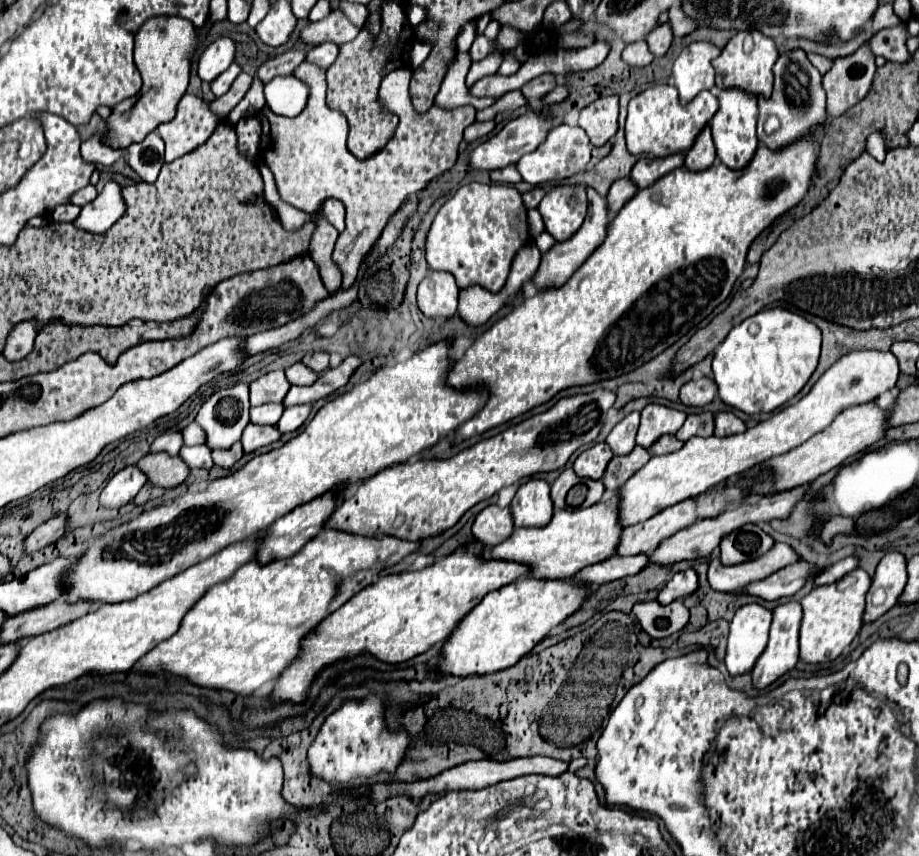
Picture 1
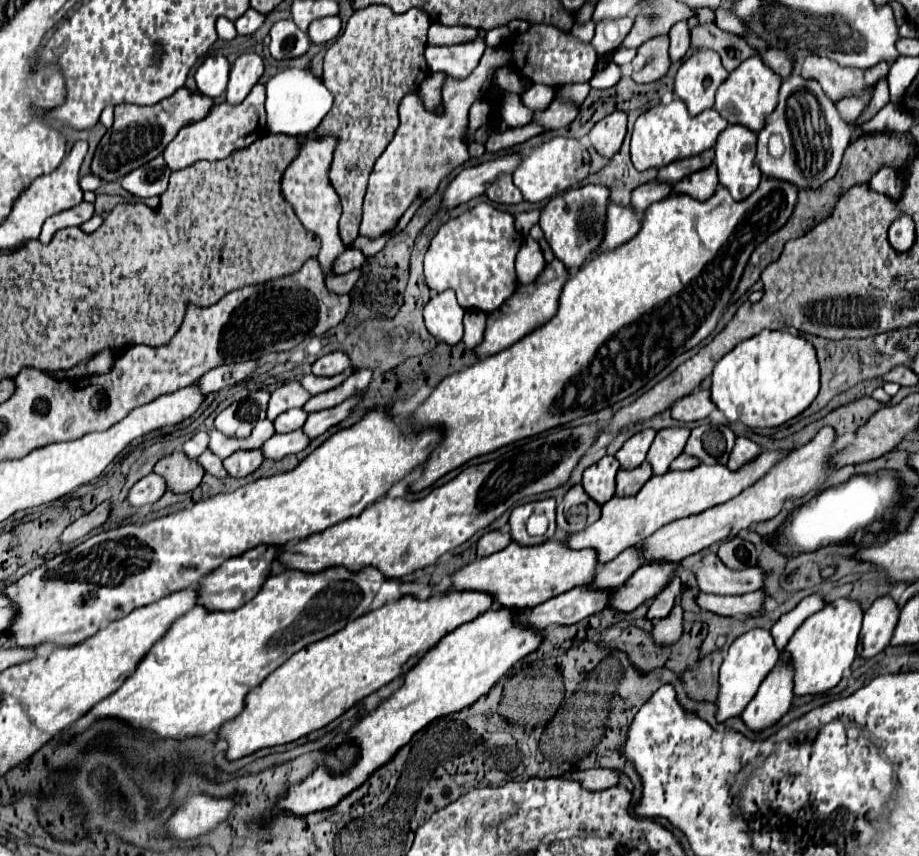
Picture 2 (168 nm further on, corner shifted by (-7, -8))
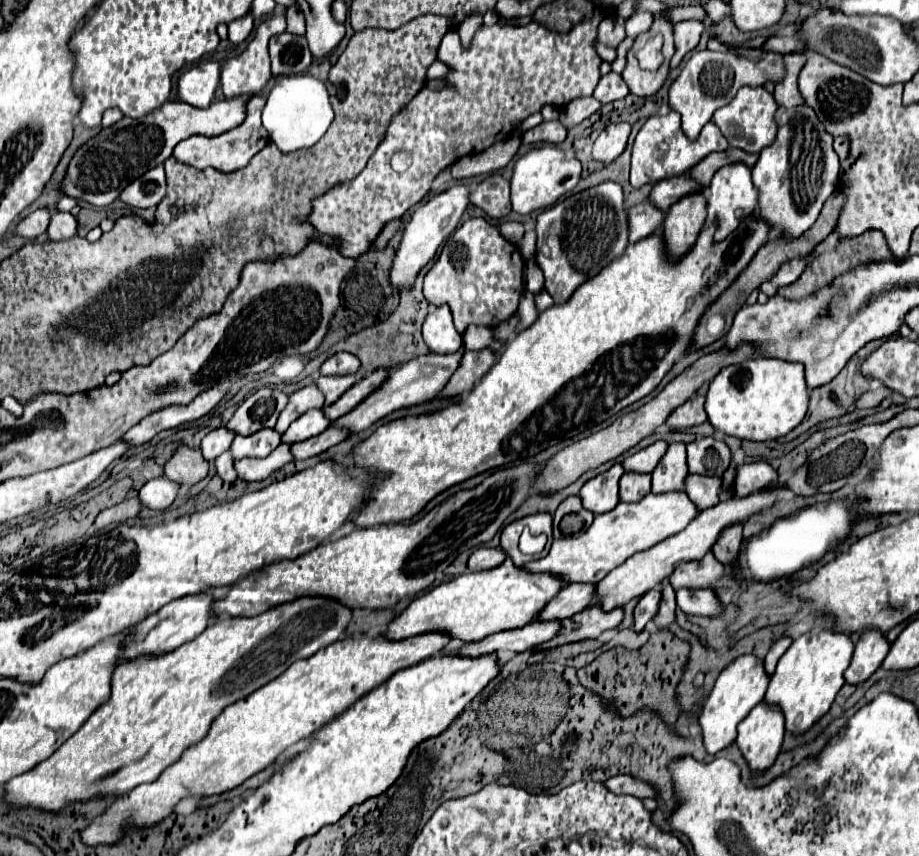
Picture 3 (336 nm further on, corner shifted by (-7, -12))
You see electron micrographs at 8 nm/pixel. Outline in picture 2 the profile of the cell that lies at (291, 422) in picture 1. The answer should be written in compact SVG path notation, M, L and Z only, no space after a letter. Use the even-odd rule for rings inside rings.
M356 395L356 397L346 399L344 403L332 407L332 409L324 409L324 411L318 411L318 413L310 413L308 421L302 427L304 433L308 437L312 437L312 439L318 437L318 435L322 435L322 433L326 433L330 427L334 427L334 425L342 423L344 419L348 419L350 413L352 413L352 409L358 405L358 401L360 401L360 397Z

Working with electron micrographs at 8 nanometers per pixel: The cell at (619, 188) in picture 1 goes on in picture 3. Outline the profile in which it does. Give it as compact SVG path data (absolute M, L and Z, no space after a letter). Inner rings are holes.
M688 175L670 177L668 181L658 181L652 187L652 193L650 193L648 201L652 205L658 205L658 209L666 213L674 201L678 201L680 197L684 197L692 191L698 191L698 189L702 189L702 187L696 181L692 181Z

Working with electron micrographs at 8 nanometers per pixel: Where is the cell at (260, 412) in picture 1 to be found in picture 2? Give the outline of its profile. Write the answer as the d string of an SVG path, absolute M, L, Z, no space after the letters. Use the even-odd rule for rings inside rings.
M290 409L276 417L276 421L274 421L276 433L290 433L290 431L302 429L306 419L308 419L308 415L304 413L304 409Z

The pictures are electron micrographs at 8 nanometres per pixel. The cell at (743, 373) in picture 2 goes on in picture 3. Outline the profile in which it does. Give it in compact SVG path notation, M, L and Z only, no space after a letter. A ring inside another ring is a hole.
M756 357L720 369L706 393L706 413L716 431L738 439L766 441L792 431L804 419L808 399L810 391L804 377L804 365L776 357Z

